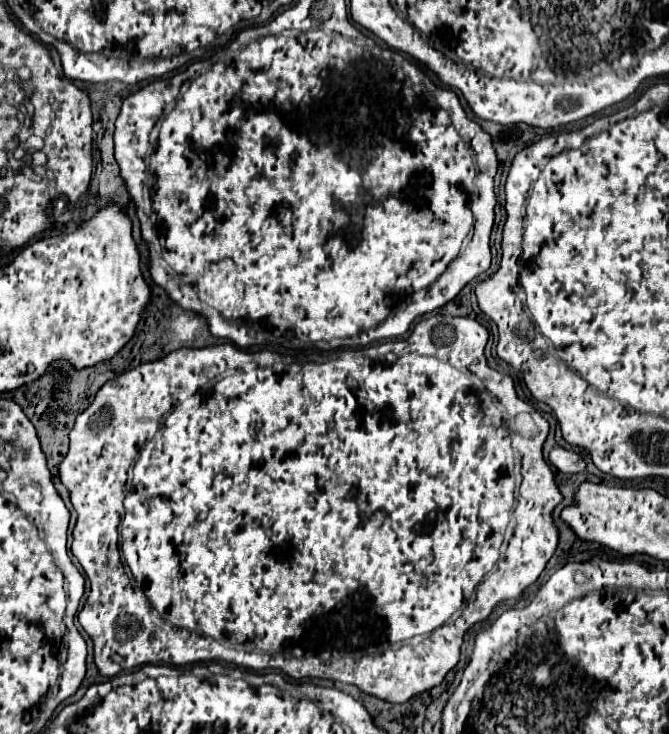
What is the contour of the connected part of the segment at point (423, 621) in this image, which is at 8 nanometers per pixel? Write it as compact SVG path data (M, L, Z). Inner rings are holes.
M430 316L420 320L412 334L406 340L396 340L396 342L384 342L384 344L374 344L374 346L366 346L366 348L344 348L344 350L334 350L334 352L326 352L324 356L318 356L316 362L298 362L298 360L288 360L286 356L274 354L274 352L242 352L238 346L234 344L218 344L218 346L208 346L208 348L198 348L198 350L190 350L190 348L180 348L176 352L166 354L164 358L158 358L154 362L146 362L114 380L108 380L96 394L94 402L76 418L76 424L70 432L70 450L66 460L60 464L60 476L62 476L62 484L70 490L70 498L72 498L72 506L78 512L78 522L74 526L74 542L72 542L72 552L78 558L78 562L82 564L88 580L90 580L90 596L82 608L82 612L78 614L80 626L88 632L88 636L94 642L94 662L100 674L104 676L118 676L122 672L134 670L138 666L144 664L152 664L152 662L162 662L162 664L170 664L170 666L182 666L182 664L192 664L192 662L228 662L228 664L236 664L236 666L244 666L250 670L280 670L284 674L288 674L294 680L300 678L328 678L328 680L338 680L344 684L354 684L358 686L362 692L372 694L376 698L388 700L388 702L396 702L402 704L406 700L410 700L414 694L420 694L424 690L430 690L434 686L438 686L444 676L458 664L460 658L460 646L464 640L464 634L470 626L486 620L492 612L492 608L498 602L504 602L506 598L516 600L522 596L522 592L532 586L536 582L536 578L542 574L546 562L552 558L556 546L558 546L558 530L554 528L552 522L552 510L560 504L562 494L556 488L554 482L554 474L550 470L550 466L544 462L542 458L542 444L549 434L549 423L543 415L536 410L528 410L518 398L516 398L516 390L512 390L514 380L510 376L504 376L492 368L488 368L486 358L484 358L484 346L488 342L488 330L472 320L472 318L454 318L454 316ZM518 412L530 412L530 416L534 416L534 424L538 426L538 434L524 438L524 454L522 458L517 445L518 436L514 429L514 420ZM515 436L515 444L510 446L510 438ZM522 472L522 486L520 486L520 494L518 494L518 504L514 510L516 516L516 530L510 538L510 546L506 548L506 554L500 556L500 547L504 538L506 528L512 516L512 511L516 502L519 473ZM122 520L120 526L120 542L122 542L122 552L124 552L124 560L134 576L134 580L138 582L138 586L134 584L134 580L130 578L130 574L124 570L122 560L120 560L120 552L118 552L118 524ZM418 636L420 642L414 644L410 642L410 638Z

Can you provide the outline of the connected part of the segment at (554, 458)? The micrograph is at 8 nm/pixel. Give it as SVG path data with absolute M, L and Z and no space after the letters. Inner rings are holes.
M554 446L548 458L564 474L576 474L586 470L586 462L580 458L580 454L574 450L566 450L562 446Z

